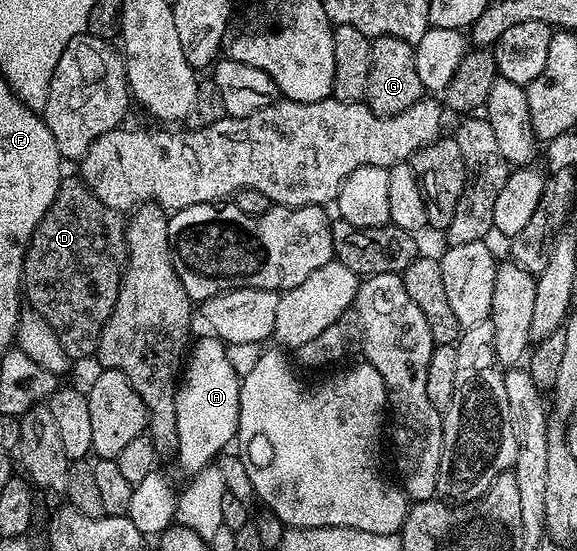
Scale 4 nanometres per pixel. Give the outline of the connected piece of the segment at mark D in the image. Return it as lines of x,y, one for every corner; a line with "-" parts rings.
66,176
51,207
29,240
25,252
23,297
28,308
43,315
70,359
92,358
101,329
115,307
122,273
126,270
126,218
95,199
80,176

